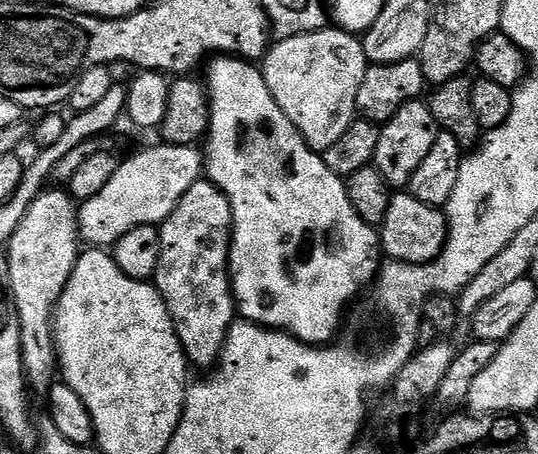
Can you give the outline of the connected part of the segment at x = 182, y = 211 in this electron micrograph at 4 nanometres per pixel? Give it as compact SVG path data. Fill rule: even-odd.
M199 179L193 183L191 190L187 190L187 194L183 194L177 209L159 227L159 270L152 283L171 314L186 361L194 369L212 369L221 358L229 327L239 316L237 300L233 297L233 282L229 278L229 242L233 235L233 211L229 199L209 179Z

